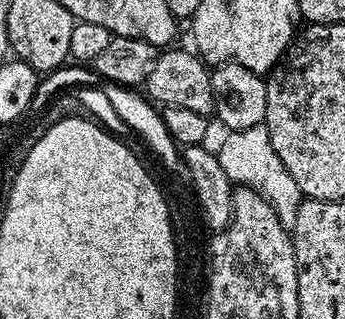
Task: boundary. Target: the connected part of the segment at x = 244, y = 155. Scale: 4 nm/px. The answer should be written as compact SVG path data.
M262 125L242 131L229 131L226 136L221 147L216 148L223 173L227 173L234 185L255 189L275 209L282 225L286 229L292 229L295 225L295 213L299 211L303 196L299 185L295 185L295 177L291 177L283 161L279 161L279 153L275 153L275 145L271 145L267 129Z

